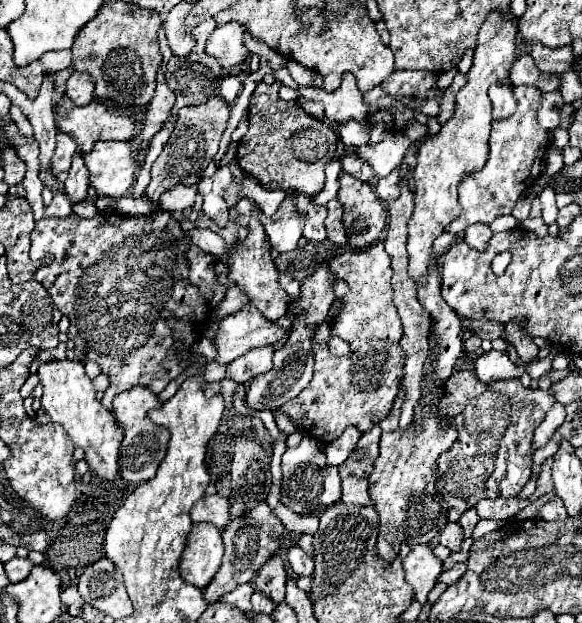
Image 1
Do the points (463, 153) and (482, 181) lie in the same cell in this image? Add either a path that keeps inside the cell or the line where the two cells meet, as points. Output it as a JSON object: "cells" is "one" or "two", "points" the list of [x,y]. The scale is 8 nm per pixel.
{"cells":"two","points":[[446,232],[446,227],[449,227],[458,219],[462,212],[458,187],[470,175],[481,171],[489,157],[489,136],[493,120]]}

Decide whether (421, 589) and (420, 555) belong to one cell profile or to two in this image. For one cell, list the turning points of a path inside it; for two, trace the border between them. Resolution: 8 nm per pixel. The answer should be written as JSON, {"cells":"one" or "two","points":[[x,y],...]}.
{"cells":"one","points":[[426,569]]}

